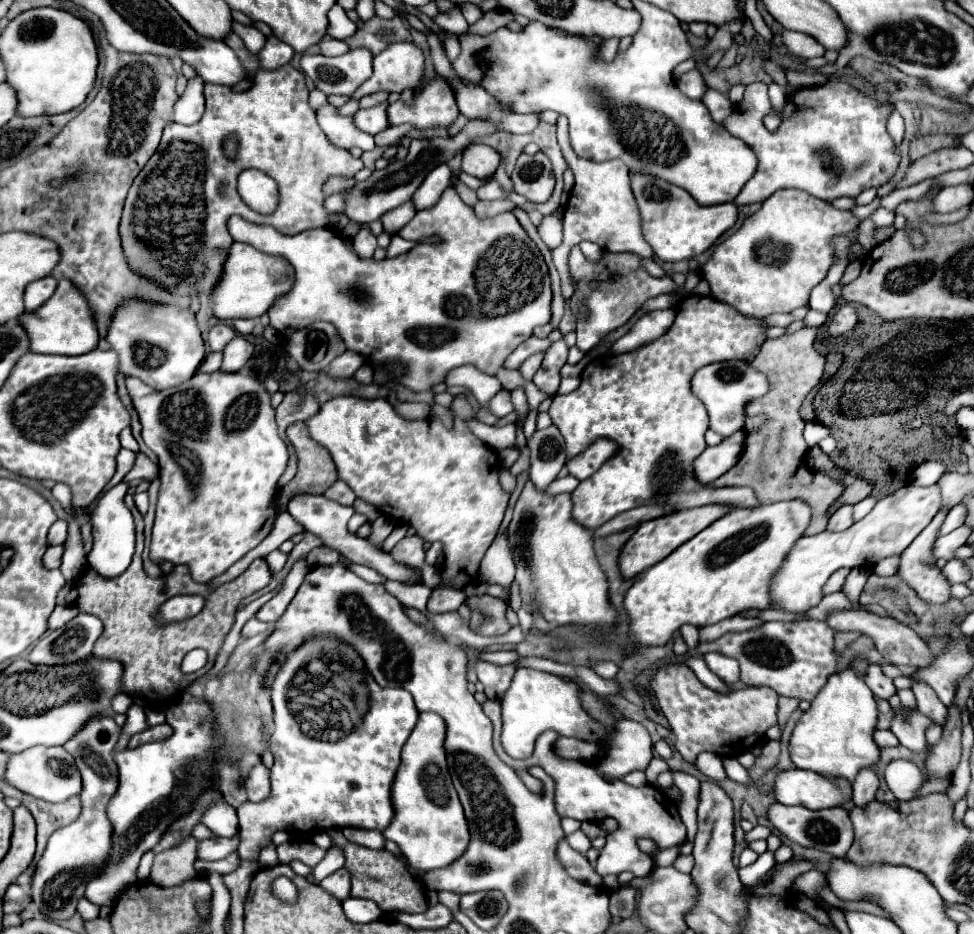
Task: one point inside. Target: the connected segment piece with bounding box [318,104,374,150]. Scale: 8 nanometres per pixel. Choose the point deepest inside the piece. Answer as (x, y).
(340, 131)

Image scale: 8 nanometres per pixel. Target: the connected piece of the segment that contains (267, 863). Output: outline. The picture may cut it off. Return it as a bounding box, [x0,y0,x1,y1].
[260,848,278,868]

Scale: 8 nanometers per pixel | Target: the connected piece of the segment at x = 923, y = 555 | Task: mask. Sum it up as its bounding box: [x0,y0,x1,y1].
[898,508,950,604]

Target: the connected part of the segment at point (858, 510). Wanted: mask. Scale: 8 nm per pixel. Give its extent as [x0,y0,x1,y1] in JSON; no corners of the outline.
[854,496,878,520]

